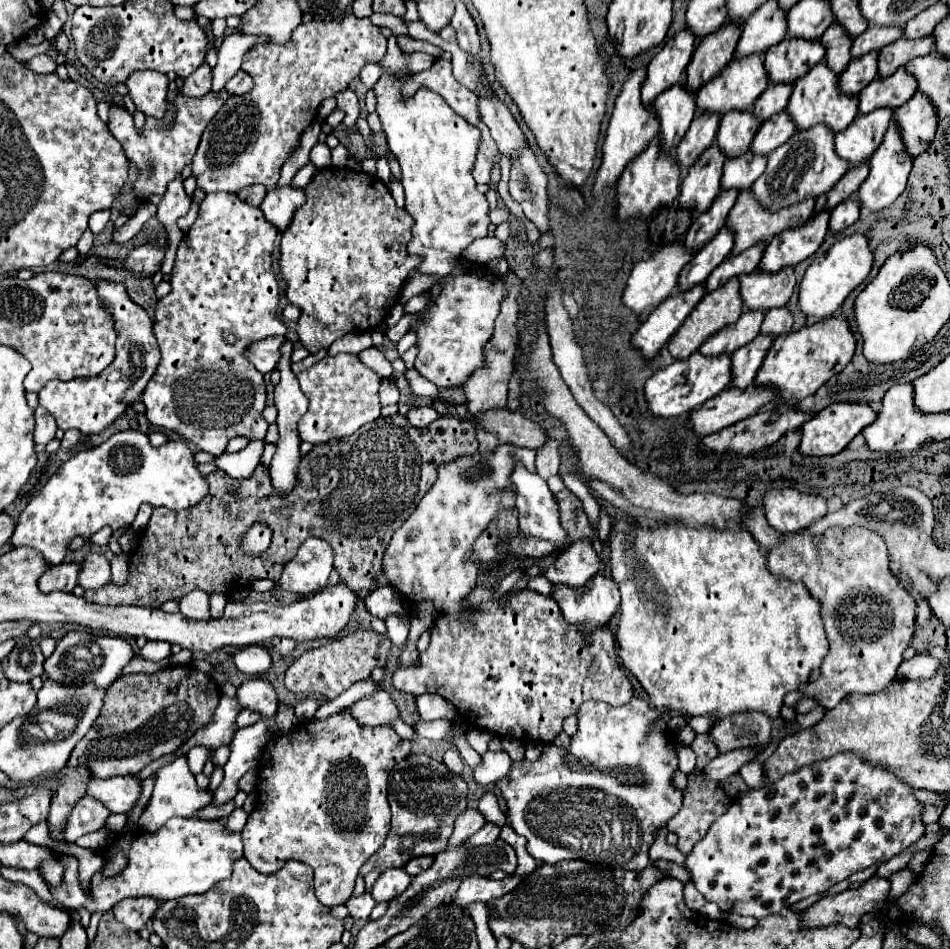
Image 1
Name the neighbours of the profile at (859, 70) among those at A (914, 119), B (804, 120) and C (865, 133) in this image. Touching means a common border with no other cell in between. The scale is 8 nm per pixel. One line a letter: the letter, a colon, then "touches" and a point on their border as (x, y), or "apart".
A: apart
B: touches (841, 91)
C: apart

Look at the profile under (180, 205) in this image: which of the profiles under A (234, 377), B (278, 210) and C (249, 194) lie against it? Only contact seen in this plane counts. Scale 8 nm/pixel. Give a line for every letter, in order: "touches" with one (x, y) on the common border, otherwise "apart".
A: touches (176, 252)
B: apart
C: apart

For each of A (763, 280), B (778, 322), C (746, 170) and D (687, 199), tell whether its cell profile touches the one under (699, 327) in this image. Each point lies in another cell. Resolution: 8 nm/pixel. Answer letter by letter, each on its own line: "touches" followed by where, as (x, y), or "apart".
A: touches (740, 294)
B: apart
C: apart
D: apart

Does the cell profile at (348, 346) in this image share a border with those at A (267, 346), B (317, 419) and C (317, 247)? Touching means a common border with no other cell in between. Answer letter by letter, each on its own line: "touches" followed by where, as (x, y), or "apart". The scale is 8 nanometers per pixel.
A: apart
B: touches (342, 352)
C: touches (348, 333)

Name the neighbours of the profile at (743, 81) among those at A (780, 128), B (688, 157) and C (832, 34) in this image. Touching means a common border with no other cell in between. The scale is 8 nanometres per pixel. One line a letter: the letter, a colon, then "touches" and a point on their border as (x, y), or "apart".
A: apart
B: touches (709, 114)
C: apart

